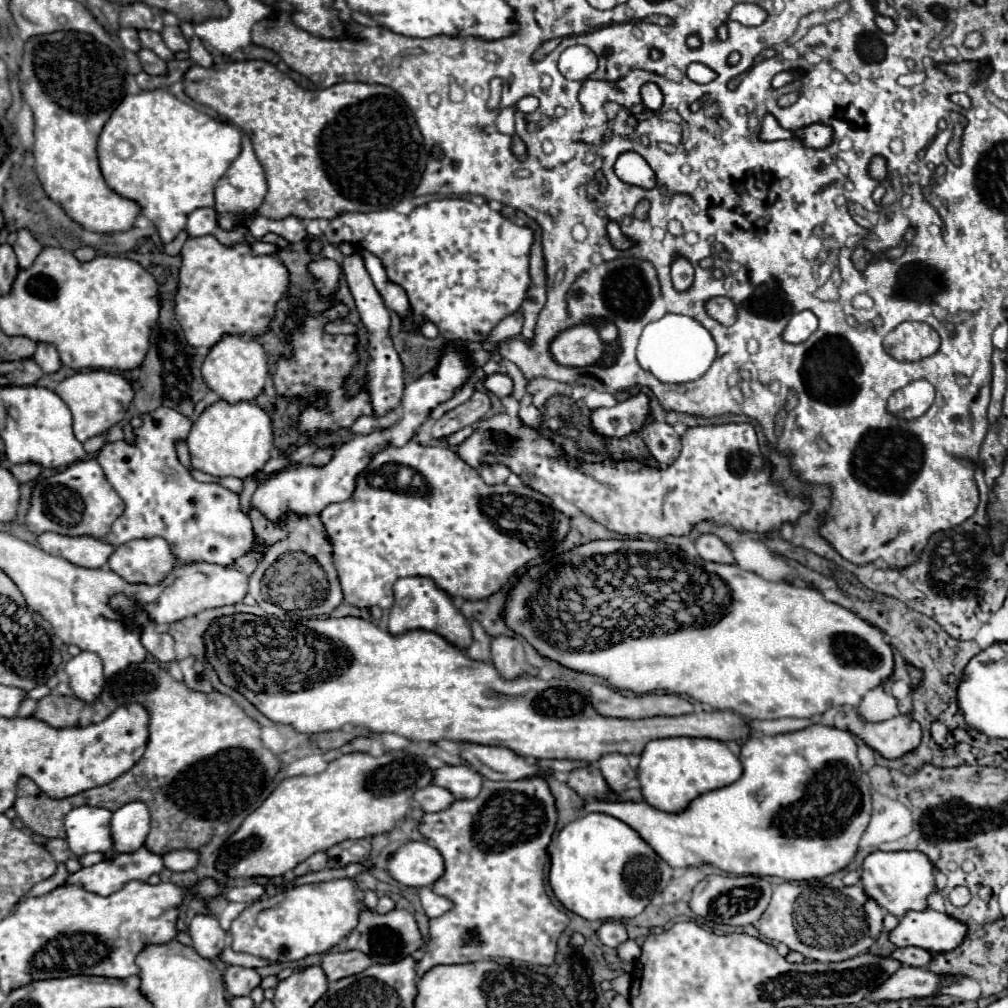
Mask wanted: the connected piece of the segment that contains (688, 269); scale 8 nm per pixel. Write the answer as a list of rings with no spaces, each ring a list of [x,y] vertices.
[[[677,258],[671,266],[671,280],[677,292],[687,290],[693,284],[693,266],[685,258]]]

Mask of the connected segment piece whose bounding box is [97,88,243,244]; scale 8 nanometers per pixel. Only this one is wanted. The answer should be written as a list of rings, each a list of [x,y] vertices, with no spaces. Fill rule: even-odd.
[[[157,88],[147,90],[145,94],[129,94],[123,98],[123,102],[113,110],[111,118],[103,126],[97,152],[107,186],[119,196],[137,202],[141,208],[141,216],[149,218],[155,224],[161,242],[169,244],[181,230],[185,230],[189,212],[197,210],[199,206],[215,206],[215,186],[225,170],[233,164],[233,160],[241,154],[241,140],[243,132],[235,124],[221,122],[209,112],[169,94],[165,88]],[[117,142],[131,144],[133,154],[127,160],[115,154]]]

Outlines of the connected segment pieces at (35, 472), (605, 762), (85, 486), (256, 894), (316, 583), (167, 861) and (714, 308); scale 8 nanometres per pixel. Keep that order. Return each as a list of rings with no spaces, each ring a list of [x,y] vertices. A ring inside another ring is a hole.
[[[25,462],[25,464],[11,464],[9,470],[13,470],[13,476],[15,476],[21,484],[25,484],[25,482],[35,480],[35,478],[39,476],[41,466],[35,464],[35,462]]]
[[[617,752],[601,756],[601,758],[599,758],[599,768],[601,768],[601,774],[603,774],[605,782],[607,782],[613,790],[617,790],[617,792],[625,790],[627,782],[637,776],[635,770],[629,766],[627,758],[625,758],[623,754],[617,754]]]
[[[95,458],[73,462],[71,466],[49,476],[39,478],[31,490],[31,504],[25,516],[25,528],[33,534],[55,532],[63,536],[91,536],[103,540],[111,524],[123,514],[119,494],[109,486],[101,466]]]
[[[249,882],[249,884],[241,884],[241,886],[237,886],[237,888],[231,888],[231,890],[225,894],[225,898],[227,898],[229,902],[247,902],[247,904],[251,904],[251,902],[259,900],[263,894],[265,894],[265,886],[263,886],[263,884]]]
[[[301,516],[289,526],[289,536],[267,550],[249,578],[249,594],[269,616],[297,622],[329,616],[343,602],[343,590],[331,564],[331,544],[319,516]]]
[[[171,850],[163,854],[163,864],[175,872],[187,872],[197,864],[197,852],[193,850]]]
[[[715,298],[715,300],[711,300],[707,310],[721,324],[733,324],[735,322],[735,306],[733,306],[733,302],[729,302],[729,298]]]

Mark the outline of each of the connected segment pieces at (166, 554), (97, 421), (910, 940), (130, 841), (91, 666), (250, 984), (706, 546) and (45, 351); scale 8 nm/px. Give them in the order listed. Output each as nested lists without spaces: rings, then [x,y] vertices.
[[[141,538],[115,548],[107,566],[127,582],[157,584],[175,568],[175,558],[163,538]]]
[[[87,370],[87,372],[77,372],[63,382],[57,384],[55,392],[61,396],[61,400],[69,406],[73,414],[73,432],[77,440],[85,442],[91,436],[107,432],[113,424],[117,424],[123,414],[127,412],[129,402],[133,400],[133,390],[129,382],[115,372],[105,372],[105,370]]]
[[[921,910],[907,912],[903,918],[899,918],[899,924],[889,932],[889,940],[899,948],[917,946],[937,954],[957,948],[965,934],[967,926],[949,918],[947,914]]]
[[[129,802],[113,814],[111,836],[117,854],[137,852],[149,834],[149,810],[143,802]]]
[[[81,652],[79,656],[71,658],[65,666],[69,676],[69,686],[73,694],[83,702],[95,702],[103,690],[105,676],[103,676],[103,662],[93,652]]]
[[[227,966],[223,974],[227,992],[231,996],[249,996],[253,988],[259,986],[261,976],[253,968],[243,968],[243,966]]]
[[[699,534],[695,538],[695,548],[697,554],[709,562],[721,562],[721,564],[733,564],[733,556],[731,550],[723,544],[721,538],[717,538],[715,534]]]
[[[37,344],[37,352],[33,356],[33,360],[37,362],[37,366],[45,372],[45,374],[53,374],[61,368],[61,360],[57,350],[51,344]]]

